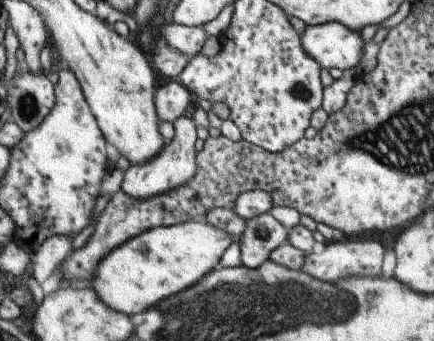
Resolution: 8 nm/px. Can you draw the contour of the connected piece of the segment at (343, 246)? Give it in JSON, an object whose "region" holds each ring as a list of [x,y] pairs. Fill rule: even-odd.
{"region":[[[375,240],[329,241],[312,253],[308,253],[303,270],[313,278],[321,278],[325,282],[339,282],[351,276],[381,276],[385,248]]]}

